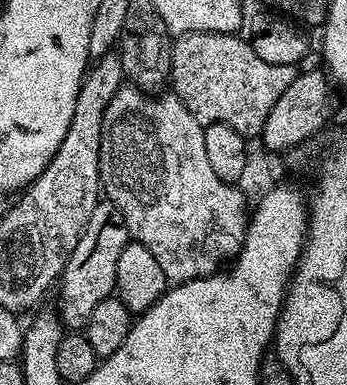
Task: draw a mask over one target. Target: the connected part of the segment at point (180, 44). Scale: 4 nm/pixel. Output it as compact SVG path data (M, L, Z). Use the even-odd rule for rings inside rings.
M183 33L173 42L170 60L172 92L202 126L224 123L247 139L257 138L276 99L298 77L295 65L277 66L256 55L251 42L232 33Z

